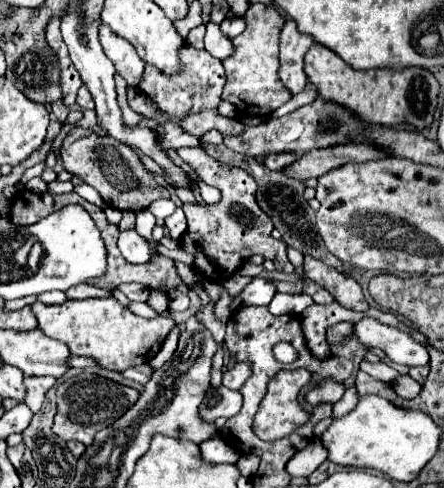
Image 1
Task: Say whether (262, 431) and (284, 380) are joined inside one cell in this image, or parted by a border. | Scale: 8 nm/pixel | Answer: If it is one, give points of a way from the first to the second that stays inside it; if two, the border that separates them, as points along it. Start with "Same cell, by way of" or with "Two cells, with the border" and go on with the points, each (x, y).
Same cell, by way of (275, 398)

